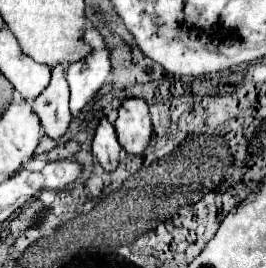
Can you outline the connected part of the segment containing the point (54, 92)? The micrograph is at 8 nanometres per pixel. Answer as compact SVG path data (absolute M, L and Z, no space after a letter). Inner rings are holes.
M64 66L52 68L52 80L32 102L32 110L38 114L44 132L50 138L60 138L66 132L72 114L68 108L68 82L64 78Z

